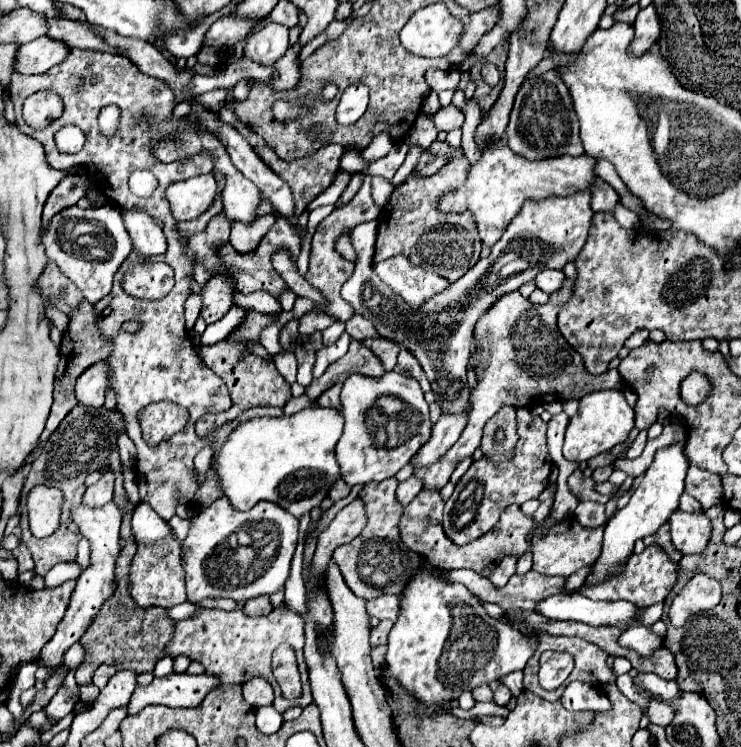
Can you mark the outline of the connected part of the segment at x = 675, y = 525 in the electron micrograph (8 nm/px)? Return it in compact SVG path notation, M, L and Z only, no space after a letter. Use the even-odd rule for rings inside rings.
M678 510L676 514L670 516L668 524L670 524L670 532L672 532L672 544L676 546L676 550L680 550L682 554L688 554L688 556L706 552L712 524L704 516L704 512L688 514L688 512Z

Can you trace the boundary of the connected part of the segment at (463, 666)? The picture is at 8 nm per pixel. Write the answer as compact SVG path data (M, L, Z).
M420 572L420 576L412 578L412 584L408 584L404 596L400 598L402 610L388 636L386 666L390 678L394 678L412 698L416 698L424 706L444 706L452 700L458 700L466 690L472 692L472 688L476 686L500 680L514 670L524 670L526 662L538 648L540 638L536 634L524 634L508 622L490 618L484 612L480 600L472 596L462 584L448 584L438 576Z

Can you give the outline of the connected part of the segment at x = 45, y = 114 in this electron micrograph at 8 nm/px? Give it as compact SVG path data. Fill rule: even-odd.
M36 92L24 102L24 120L32 128L48 126L62 112L62 100L50 92Z

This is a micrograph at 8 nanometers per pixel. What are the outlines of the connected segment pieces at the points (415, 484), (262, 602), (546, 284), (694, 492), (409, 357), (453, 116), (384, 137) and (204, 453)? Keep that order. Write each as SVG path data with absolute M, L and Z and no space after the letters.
M410 476L406 482L400 482L400 486L396 490L396 498L402 506L408 506L420 490L422 490L420 480L414 480L414 476Z
M260 596L260 598L256 598L256 600L244 602L242 610L248 612L248 616L264 616L264 614L272 612L272 606L270 606L268 596Z
M544 268L544 270L536 276L536 286L538 286L540 290L552 294L552 292L556 292L556 290L562 288L564 280L566 280L564 270L548 270L548 268Z
M690 466L686 474L686 494L694 496L704 508L722 504L722 476Z
M402 348L400 354L398 354L398 368L402 372L406 372L408 376L416 378L420 382L420 386L422 386L424 392L430 392L430 382L428 382L426 374L424 374L422 366L418 364L418 360L416 360L416 356L412 352L406 352L406 348Z
M454 106L442 107L436 114L440 114L435 116L438 117L435 125L440 132L448 133L450 130L462 128L464 114L460 110L456 110Z
M382 132L382 134L378 134L378 136L374 136L372 138L372 142L362 150L362 156L366 158L366 160L378 160L378 158L382 158L382 156L386 156L388 154L388 150L394 146L394 142L390 140L390 136L386 134L386 132Z
M208 447L202 449L194 458L194 466L199 474L199 482L203 482L205 480L205 474L210 467L212 456L213 450L212 448Z

